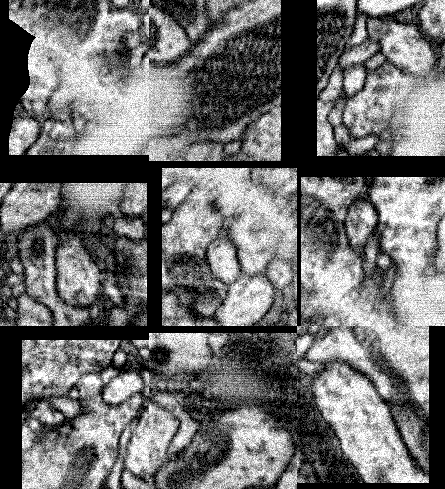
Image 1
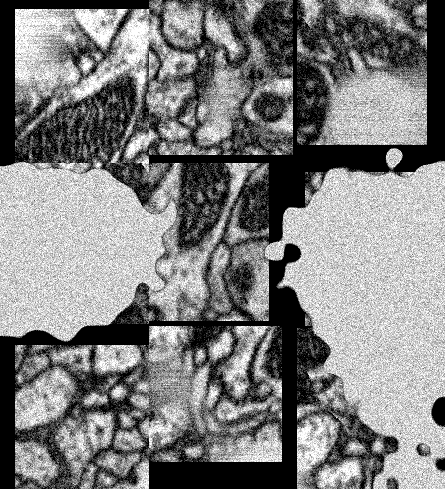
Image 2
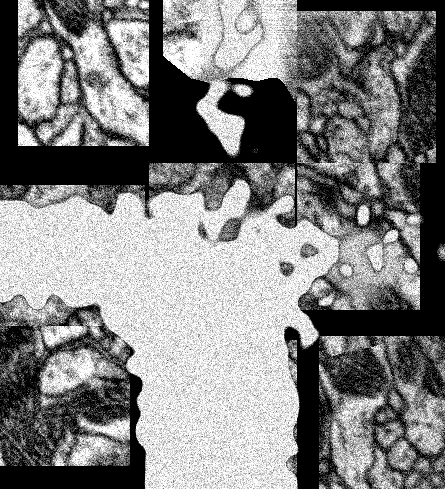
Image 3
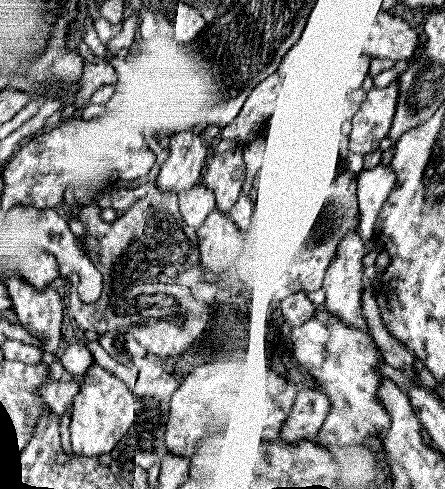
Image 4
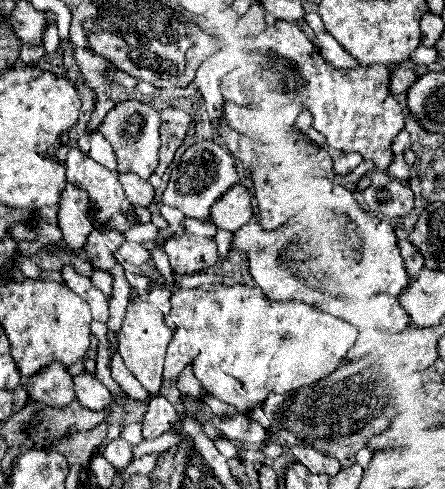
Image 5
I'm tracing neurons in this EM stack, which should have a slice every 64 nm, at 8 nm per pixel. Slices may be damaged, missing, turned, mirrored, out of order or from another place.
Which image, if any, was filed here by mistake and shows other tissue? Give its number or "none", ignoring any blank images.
5

